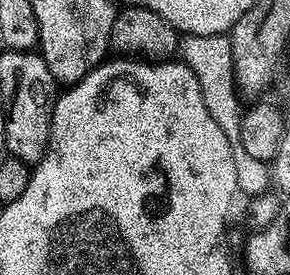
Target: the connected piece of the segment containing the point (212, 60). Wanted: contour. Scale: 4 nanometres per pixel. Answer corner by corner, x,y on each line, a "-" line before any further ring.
217,34
213,36
184,35
178,41
177,52
180,61
183,61
197,78
205,108
209,111
209,116
212,116
213,120
220,125
221,132
229,142
234,160
240,162
252,160
252,157
245,152
245,148
241,145
240,120
243,110
241,105
239,106
240,99
234,88
230,39
226,35

